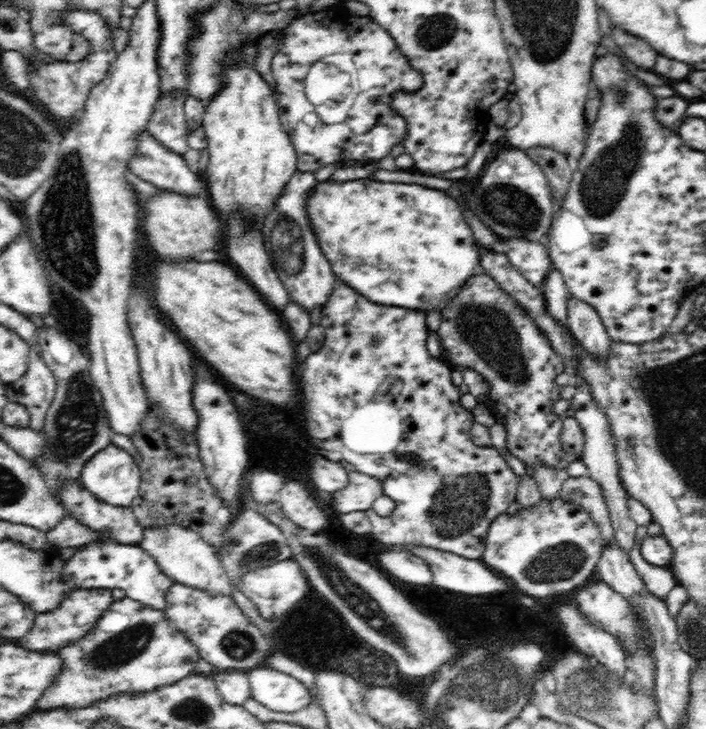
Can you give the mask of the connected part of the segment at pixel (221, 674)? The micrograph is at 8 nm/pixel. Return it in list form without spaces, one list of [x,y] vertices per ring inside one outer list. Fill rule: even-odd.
[[[238,669],[219,670],[212,677],[224,702],[243,705],[246,700],[251,698],[251,686],[247,671]]]

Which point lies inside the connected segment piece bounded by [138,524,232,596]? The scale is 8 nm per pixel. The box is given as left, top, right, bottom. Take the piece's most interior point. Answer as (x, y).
(181, 553)

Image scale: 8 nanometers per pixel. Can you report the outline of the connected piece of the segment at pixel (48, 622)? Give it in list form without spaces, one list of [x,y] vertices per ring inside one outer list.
[[[111,589],[72,591],[60,604],[45,613],[37,613],[32,628],[26,636],[16,639],[17,644],[34,652],[56,651],[73,642],[82,641],[85,634],[100,620],[102,613],[114,605]]]

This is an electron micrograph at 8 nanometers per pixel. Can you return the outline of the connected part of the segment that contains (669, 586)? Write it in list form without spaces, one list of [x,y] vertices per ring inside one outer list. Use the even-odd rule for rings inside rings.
[[[638,525],[636,527],[636,538],[634,538],[634,546],[629,554],[630,562],[635,566],[639,577],[643,580],[646,588],[659,599],[667,601],[673,596],[674,584],[678,580],[673,575],[670,567],[661,567],[648,564],[642,558],[640,553],[640,542],[648,536],[647,526]]]

